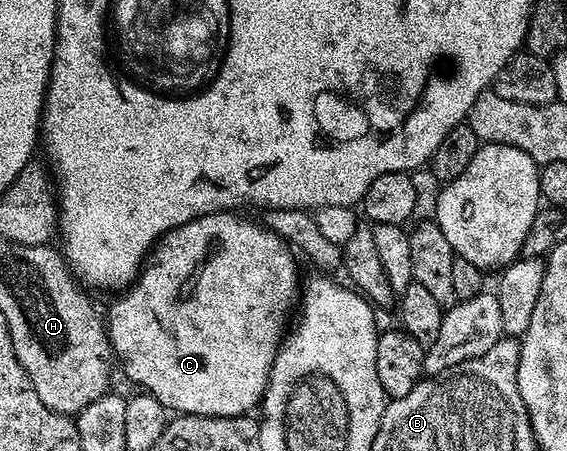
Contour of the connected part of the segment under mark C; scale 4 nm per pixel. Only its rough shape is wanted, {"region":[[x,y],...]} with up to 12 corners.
{"region":[[237,213],[169,231],[107,315],[173,413],[243,415],[297,263]]}

